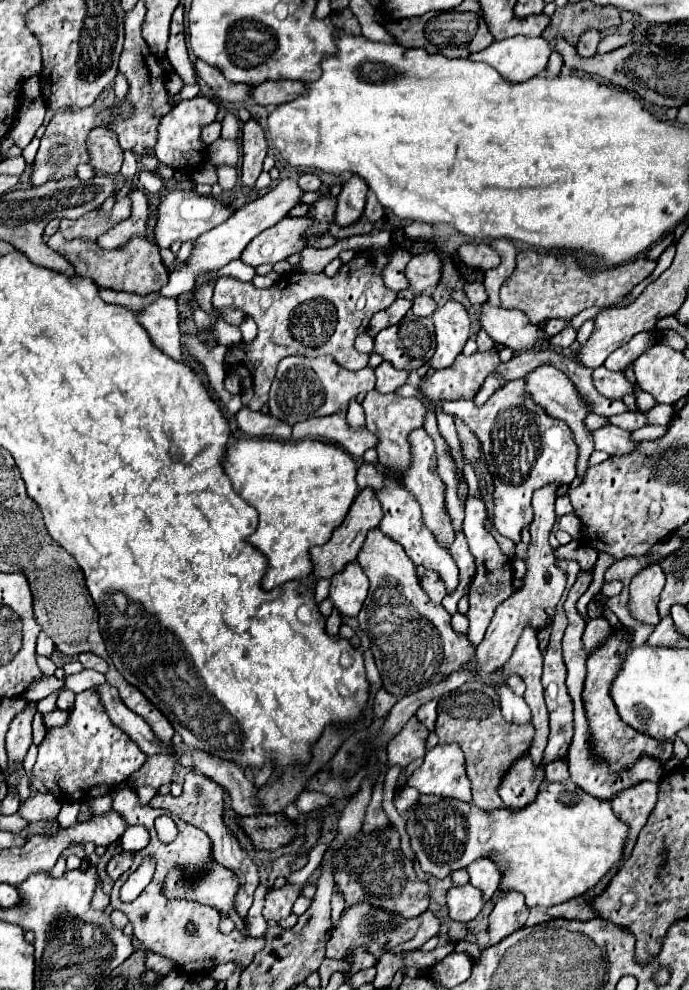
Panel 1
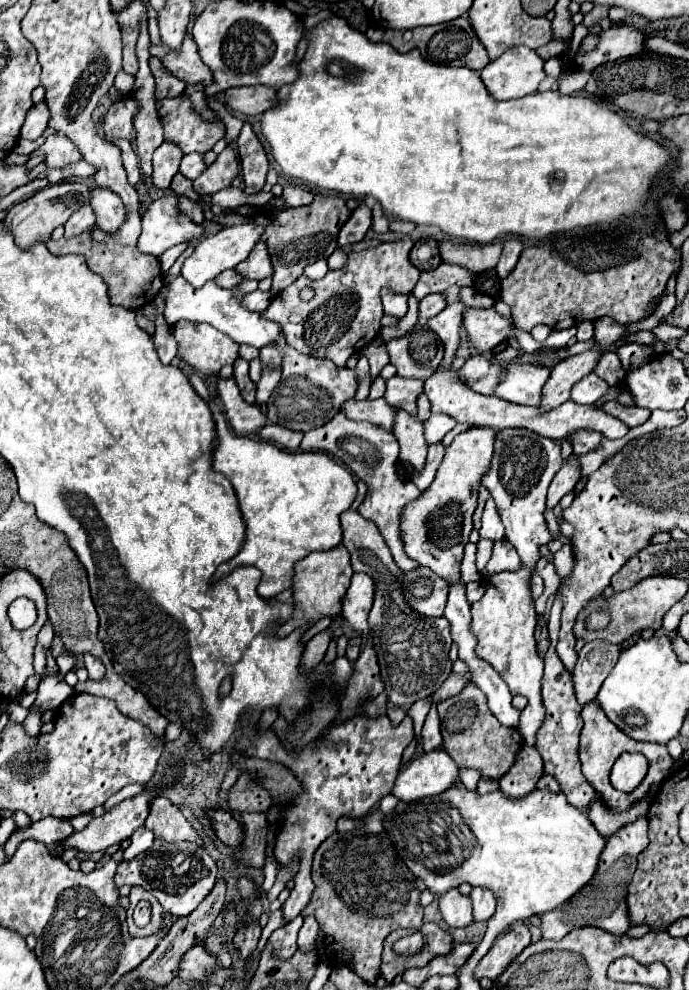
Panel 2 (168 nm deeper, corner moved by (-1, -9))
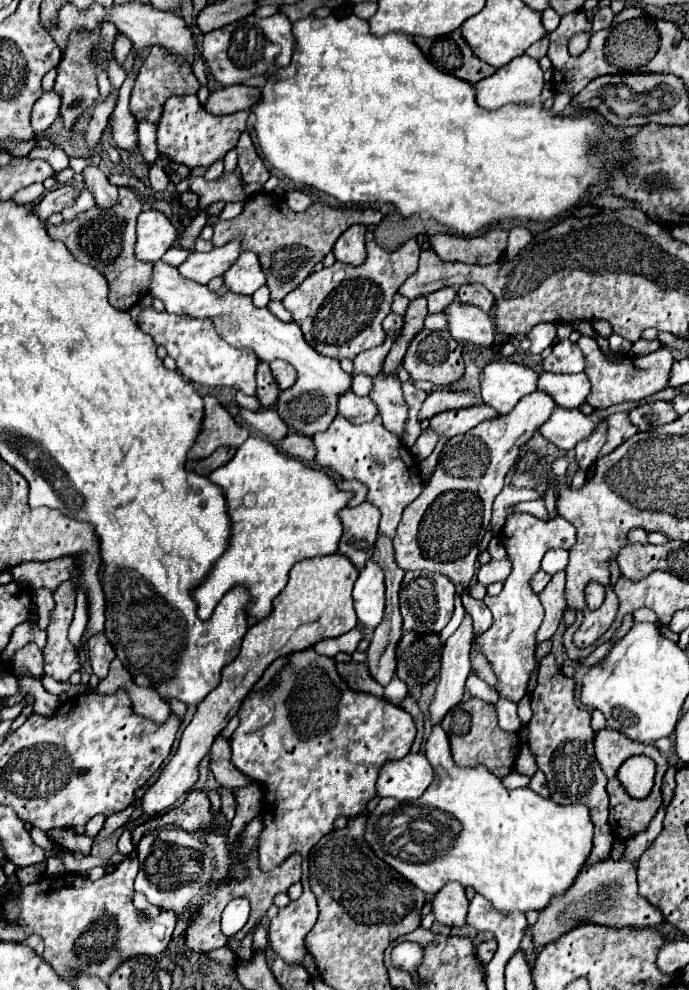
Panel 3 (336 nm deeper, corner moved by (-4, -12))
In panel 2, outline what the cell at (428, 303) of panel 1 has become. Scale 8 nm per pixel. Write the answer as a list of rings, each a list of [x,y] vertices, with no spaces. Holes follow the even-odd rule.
[[[433,293],[433,295],[427,295],[425,299],[421,299],[421,305],[419,305],[419,319],[421,321],[427,321],[431,317],[435,317],[437,313],[441,313],[445,309],[447,301],[445,301],[445,295],[441,293]]]

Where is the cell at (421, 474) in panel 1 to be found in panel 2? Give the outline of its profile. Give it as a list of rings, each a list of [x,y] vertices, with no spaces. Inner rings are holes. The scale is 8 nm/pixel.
[[[397,409],[397,421],[393,423],[393,435],[401,445],[401,461],[411,463],[413,469],[423,469],[427,457],[427,443],[423,437],[423,425],[403,409]]]

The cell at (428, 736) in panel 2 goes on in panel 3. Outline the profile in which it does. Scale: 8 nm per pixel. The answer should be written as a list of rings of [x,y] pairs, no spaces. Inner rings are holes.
[[[436,724],[426,742],[426,756],[436,772],[436,784],[416,802],[398,802],[382,798],[374,812],[368,814],[366,838],[376,856],[396,868],[406,880],[426,894],[436,894],[446,882],[472,886],[504,914],[544,910],[552,896],[564,894],[582,872],[590,852],[594,826],[584,804],[562,806],[552,798],[542,798],[530,788],[508,790],[486,768],[460,768],[450,754],[450,742],[440,724]]]

